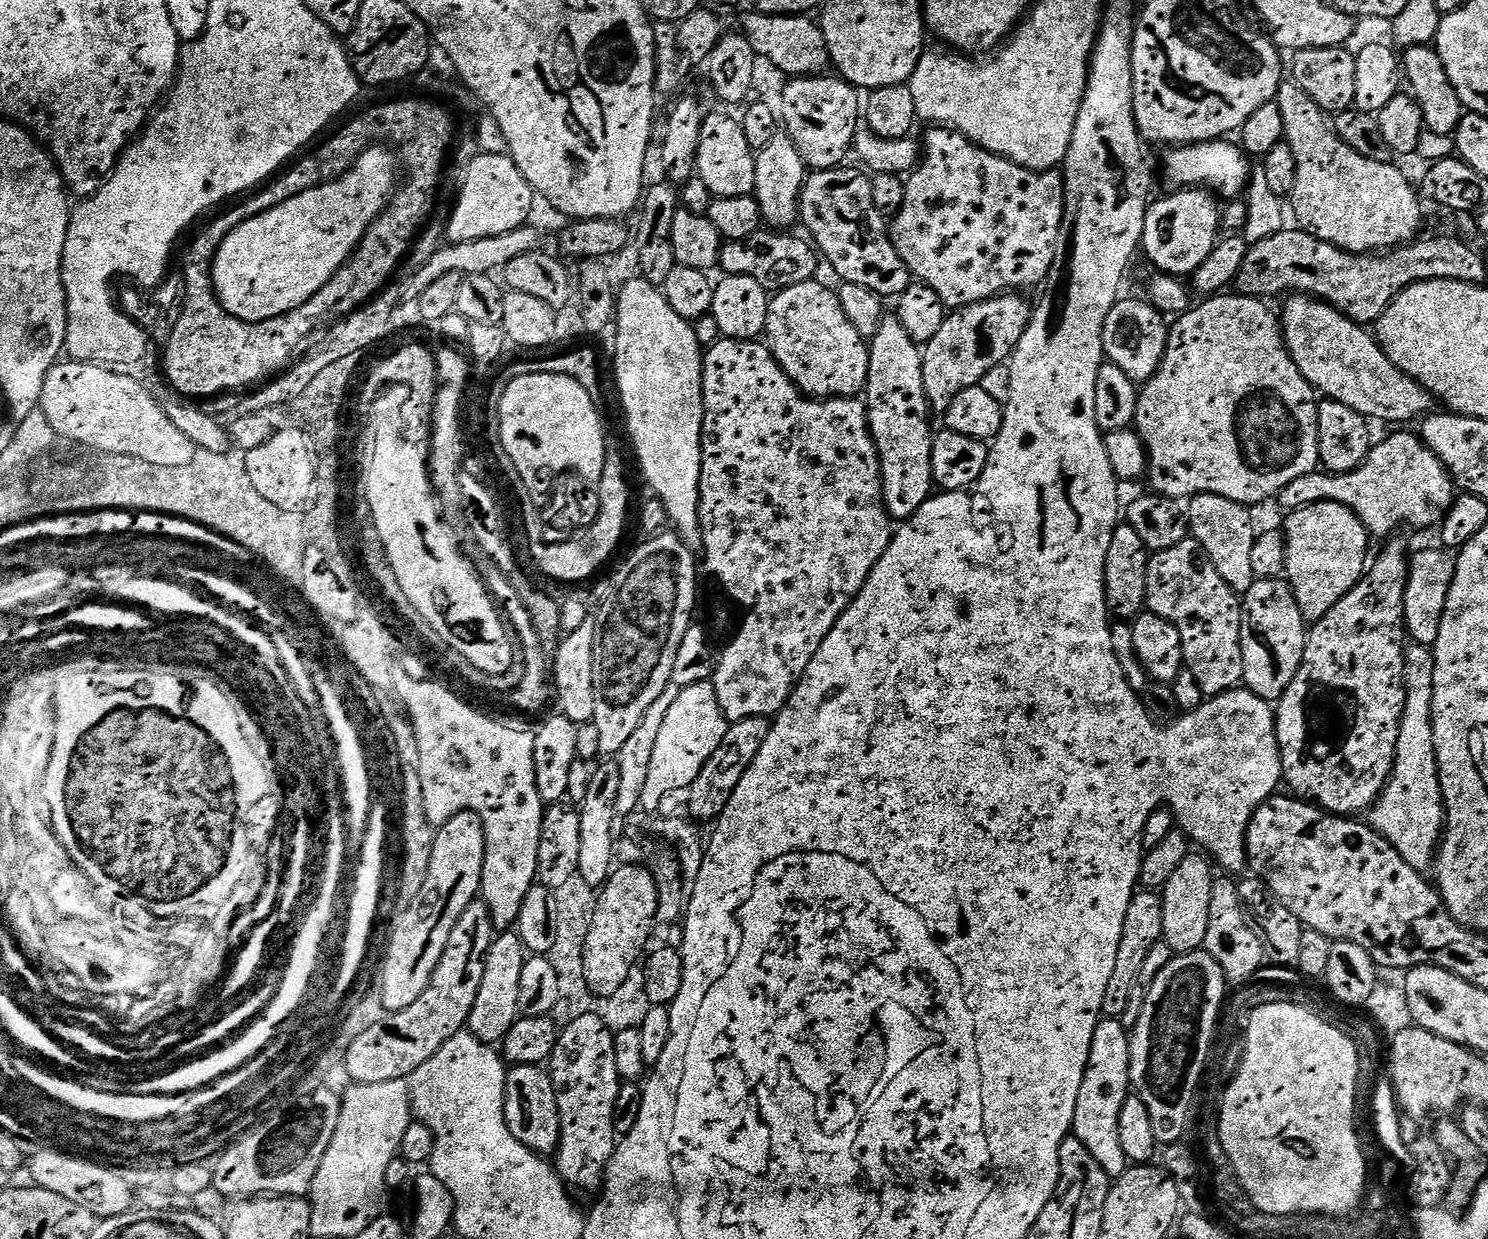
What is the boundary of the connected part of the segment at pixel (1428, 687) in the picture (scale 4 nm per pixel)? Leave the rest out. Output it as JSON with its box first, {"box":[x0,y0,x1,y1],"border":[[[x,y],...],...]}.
{"box":[1370,646,1444,873],"border":[[[1412,646],[1406,652],[1406,679],[1408,697],[1404,717],[1400,723],[1400,737],[1396,747],[1396,765],[1388,785],[1379,800],[1370,809],[1371,828],[1384,836],[1418,870],[1427,873],[1433,867],[1444,835],[1444,795],[1440,789],[1440,771],[1434,746],[1432,703],[1434,702],[1434,666],[1436,657],[1432,648]]]}

